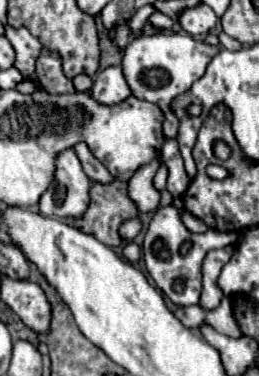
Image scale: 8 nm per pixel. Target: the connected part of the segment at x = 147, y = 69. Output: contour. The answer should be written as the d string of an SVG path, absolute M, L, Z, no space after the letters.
M160 33L154 37L136 37L132 39L122 55L122 73L126 83L136 99L150 101L158 105L164 113L164 137L176 137L178 133L178 119L170 111L170 101L190 89L190 85L200 79L206 71L206 65L212 57L220 51L220 45L212 47L202 41L192 39L188 33Z

